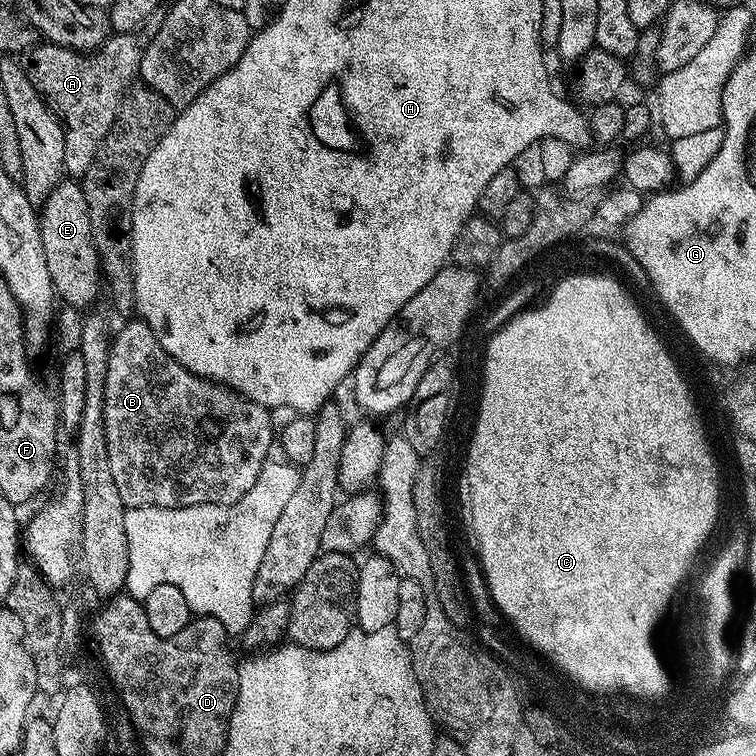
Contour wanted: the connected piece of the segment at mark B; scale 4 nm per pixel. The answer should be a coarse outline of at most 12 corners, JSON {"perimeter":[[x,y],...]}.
{"perimeter":[[115,333],[106,450],[125,509],[238,502],[269,409]]}

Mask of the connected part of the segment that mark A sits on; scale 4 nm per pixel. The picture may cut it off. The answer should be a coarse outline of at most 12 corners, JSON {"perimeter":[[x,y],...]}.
{"perimeter":[[163,7],[87,54],[47,42],[23,61],[84,177],[139,77]]}

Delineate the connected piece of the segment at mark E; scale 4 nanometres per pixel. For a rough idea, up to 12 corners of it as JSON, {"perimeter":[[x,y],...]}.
{"perimeter":[[61,180],[39,205],[57,297],[88,308],[102,294],[86,194]]}

